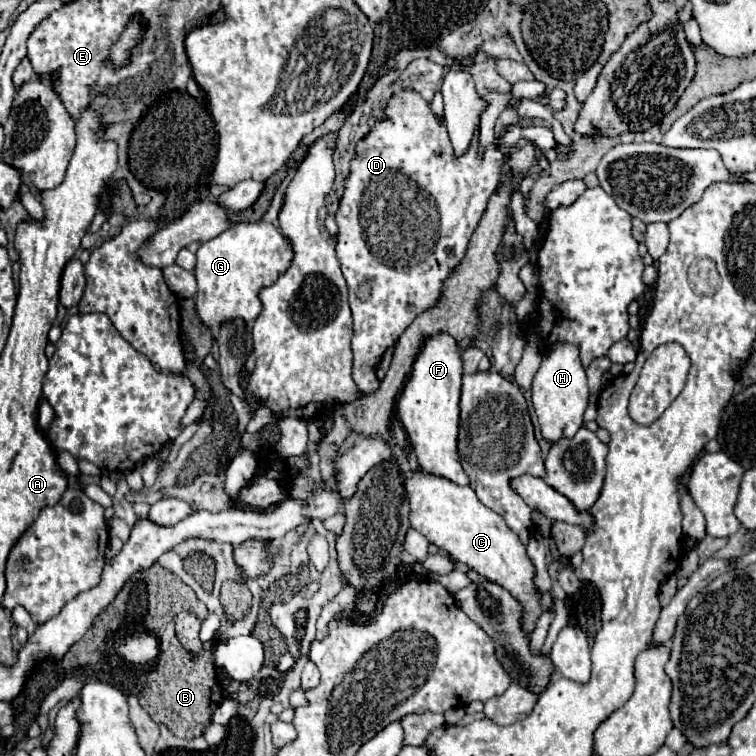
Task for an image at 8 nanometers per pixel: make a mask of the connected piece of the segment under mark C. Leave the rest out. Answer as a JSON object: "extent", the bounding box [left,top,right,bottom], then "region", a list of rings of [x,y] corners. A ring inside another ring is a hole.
{"extent":[404,473,544,635],"region":[[[404,473],[404,483],[410,501],[410,523],[430,543],[446,551],[454,561],[466,563],[484,579],[504,587],[522,605],[522,629],[530,635],[536,629],[538,617],[544,613],[540,599],[542,591],[534,585],[534,563],[530,561],[520,537],[510,531],[500,515],[484,507],[472,487],[460,487],[448,479],[428,473]]]}

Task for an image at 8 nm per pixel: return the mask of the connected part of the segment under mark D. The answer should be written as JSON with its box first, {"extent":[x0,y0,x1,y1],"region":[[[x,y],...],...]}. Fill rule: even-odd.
{"extent":[336,87,504,397],"region":[[[406,87],[388,99],[384,117],[378,119],[368,135],[356,145],[356,155],[350,161],[350,173],[344,181],[344,195],[336,211],[336,223],[340,227],[336,255],[348,283],[348,303],[354,319],[352,375],[360,397],[372,395],[380,389],[384,379],[380,371],[382,357],[386,373],[394,347],[412,319],[438,305],[444,279],[462,263],[468,241],[486,211],[488,197],[500,181],[504,155],[494,145],[488,145],[484,153],[480,153],[478,137],[480,133],[476,131],[468,151],[458,157],[448,139],[444,117],[434,115],[428,101],[418,91]],[[362,281],[372,283],[372,297],[368,301],[356,297],[356,287]]]}

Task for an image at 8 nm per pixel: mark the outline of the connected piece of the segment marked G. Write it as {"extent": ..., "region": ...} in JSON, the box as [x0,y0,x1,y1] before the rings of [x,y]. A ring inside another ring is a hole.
{"extent":[194,221,290,329],"region":[[[264,221],[236,223],[218,237],[202,243],[196,251],[194,267],[194,275],[198,281],[196,313],[202,325],[206,325],[208,329],[218,329],[226,321],[254,321],[262,309],[258,291],[264,285],[274,283],[276,277],[290,267],[290,261],[290,243],[284,239],[284,235],[280,235],[280,229]]]}

